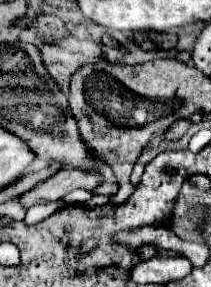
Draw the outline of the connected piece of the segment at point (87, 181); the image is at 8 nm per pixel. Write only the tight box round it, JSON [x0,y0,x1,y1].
[19,169,103,209]

